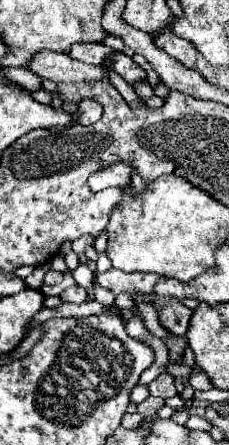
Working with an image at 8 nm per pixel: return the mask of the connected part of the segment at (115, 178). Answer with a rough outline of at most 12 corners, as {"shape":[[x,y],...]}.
{"shape":[[113,164],[97,170],[89,178],[89,188],[127,188],[131,167]]}

